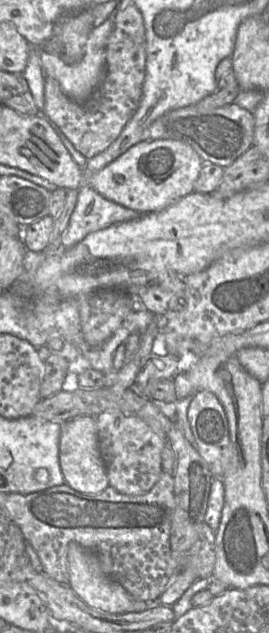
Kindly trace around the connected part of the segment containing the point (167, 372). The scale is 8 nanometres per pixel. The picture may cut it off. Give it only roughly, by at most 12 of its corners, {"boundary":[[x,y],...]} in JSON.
{"boundary":[[149,354],[130,389],[151,399],[156,381],[173,378],[177,355]]}

